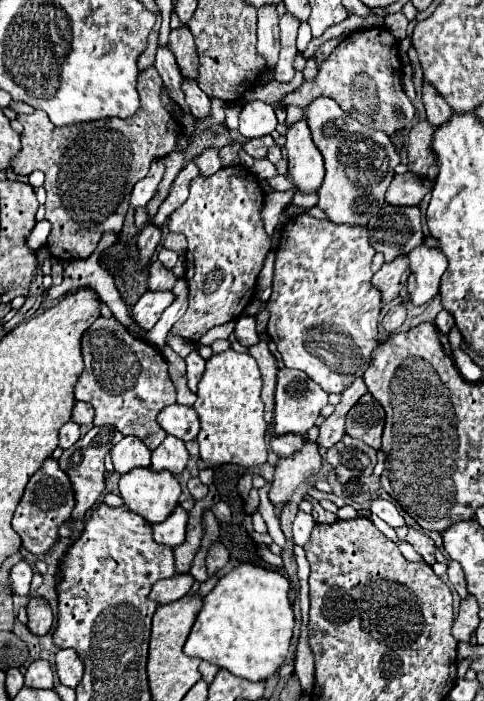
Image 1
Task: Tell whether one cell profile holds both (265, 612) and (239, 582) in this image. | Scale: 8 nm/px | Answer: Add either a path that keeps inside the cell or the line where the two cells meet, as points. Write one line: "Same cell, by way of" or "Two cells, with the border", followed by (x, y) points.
Same cell, by way of (252, 596)

